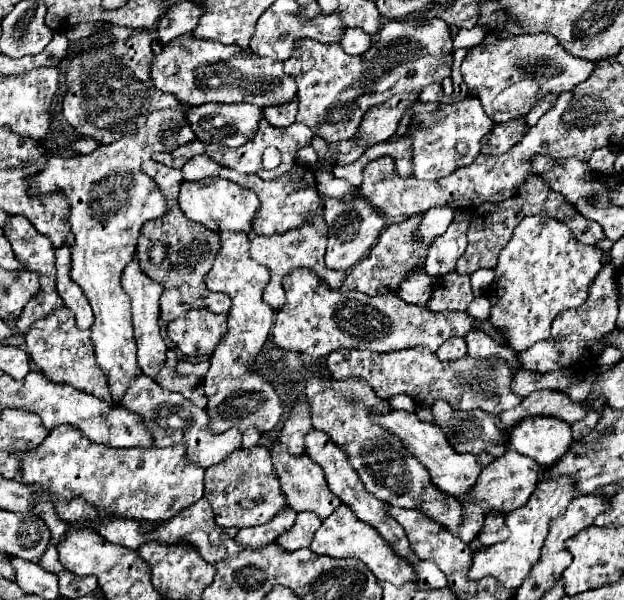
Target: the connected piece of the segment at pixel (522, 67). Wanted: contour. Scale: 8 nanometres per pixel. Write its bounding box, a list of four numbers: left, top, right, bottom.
[461,32,595,124]

